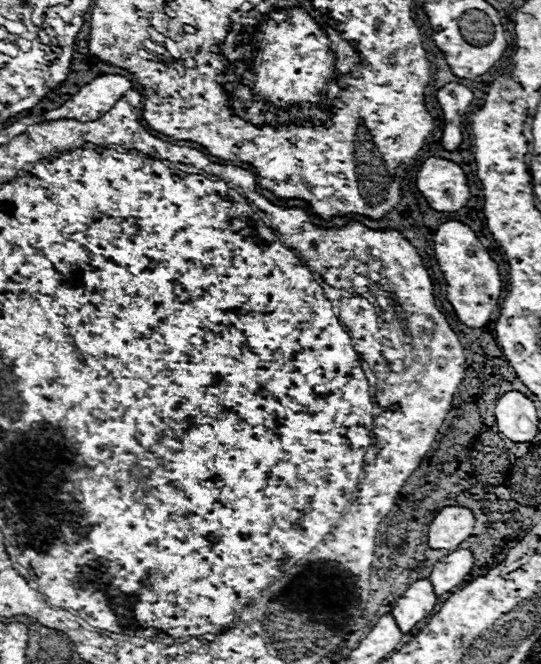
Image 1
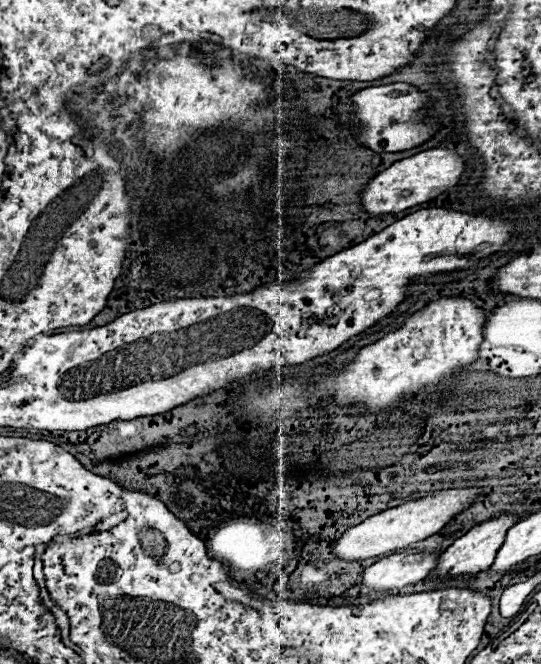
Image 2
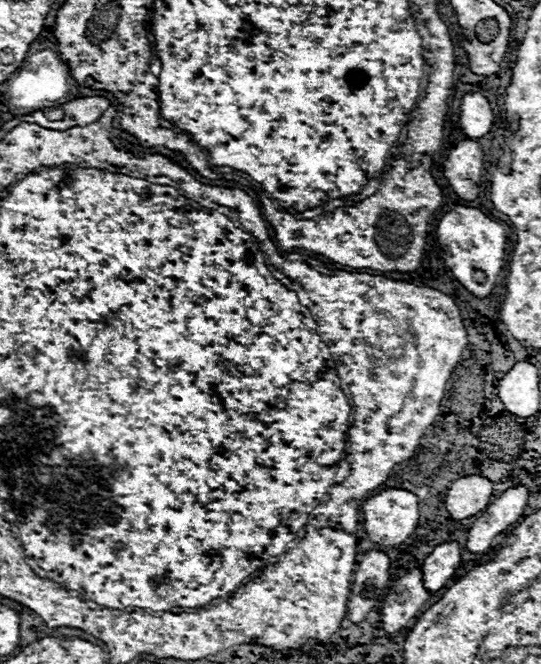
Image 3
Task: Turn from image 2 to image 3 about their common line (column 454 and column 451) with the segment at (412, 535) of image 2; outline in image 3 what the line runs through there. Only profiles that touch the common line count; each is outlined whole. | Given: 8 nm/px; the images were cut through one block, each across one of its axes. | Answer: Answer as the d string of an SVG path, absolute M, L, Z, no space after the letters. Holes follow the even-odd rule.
M472 474L458 478L446 494L446 510L454 520L480 514L492 500L494 488L486 476Z

